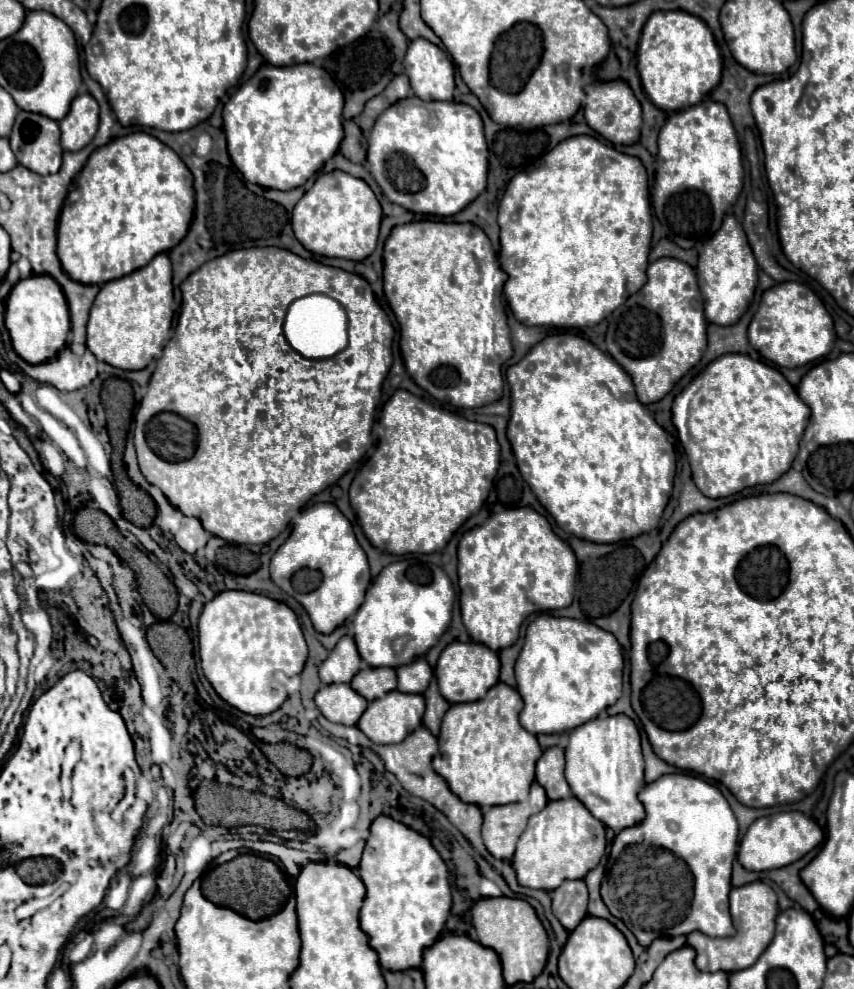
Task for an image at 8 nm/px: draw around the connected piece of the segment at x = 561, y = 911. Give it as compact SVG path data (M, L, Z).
M565 880L553 890L553 914L567 932L587 916L587 886L583 880Z

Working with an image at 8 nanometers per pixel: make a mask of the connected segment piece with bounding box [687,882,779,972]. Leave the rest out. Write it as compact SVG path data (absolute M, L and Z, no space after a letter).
M751 882L745 886L733 888L729 894L729 902L731 902L733 924L737 928L735 936L731 936L731 938L709 938L701 932L691 932L687 936L687 944L691 948L695 948L695 952L697 952L695 964L703 972L717 972L717 970L735 972L735 970L749 968L751 964L755 964L755 960L763 954L767 944L773 940L775 918L779 914L779 908L777 908L777 894L773 892L771 886L767 886L763 882Z

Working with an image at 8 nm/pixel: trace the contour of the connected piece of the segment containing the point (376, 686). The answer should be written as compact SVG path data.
M365 666L363 672L355 674L355 680L351 680L351 688L371 702L397 688L397 674L393 668L367 668Z

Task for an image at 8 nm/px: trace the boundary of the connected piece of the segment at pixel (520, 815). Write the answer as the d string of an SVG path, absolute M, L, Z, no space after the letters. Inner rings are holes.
M533 782L531 794L525 802L491 806L483 816L483 842L487 850L499 860L511 860L515 854L515 844L523 834L527 820L547 806L547 794Z

